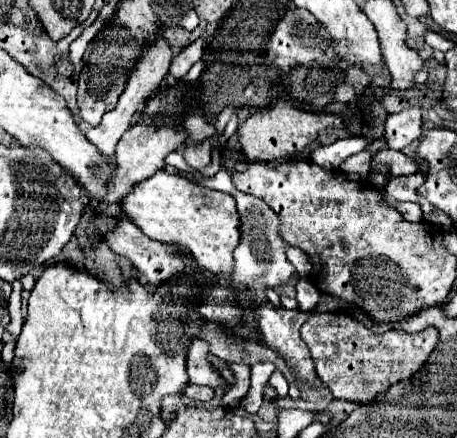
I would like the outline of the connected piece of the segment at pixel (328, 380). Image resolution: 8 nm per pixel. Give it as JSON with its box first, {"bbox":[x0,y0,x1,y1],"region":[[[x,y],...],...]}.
{"bbox":[301,313,439,405],"region":[[[319,313],[303,323],[301,339],[311,351],[319,379],[329,387],[333,397],[367,405],[377,395],[385,393],[391,383],[411,379],[417,371],[421,371],[425,359],[429,359],[433,347],[437,345],[439,331],[435,327],[425,327],[419,333],[391,329],[387,333],[375,335],[351,315]]]}

